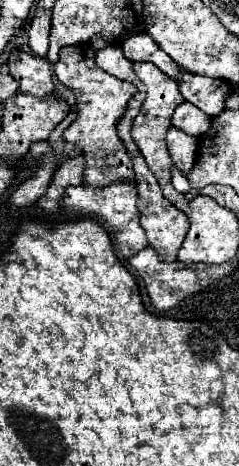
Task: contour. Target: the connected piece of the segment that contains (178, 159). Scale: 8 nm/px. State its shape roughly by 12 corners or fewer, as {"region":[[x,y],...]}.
{"region":[[171,126],[167,148],[173,164],[189,172],[197,138]]}

